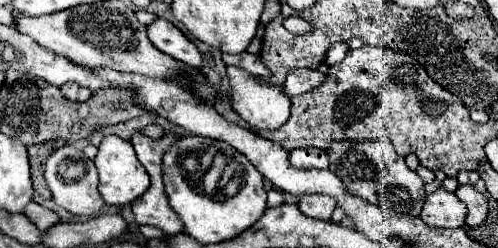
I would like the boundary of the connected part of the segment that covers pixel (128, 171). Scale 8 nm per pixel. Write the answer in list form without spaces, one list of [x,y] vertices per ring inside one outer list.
[[[116,135],[104,137],[98,147],[98,155],[94,163],[98,169],[98,177],[100,177],[98,191],[108,205],[128,205],[140,195],[144,195],[144,191],[150,187],[150,177],[146,169],[142,167],[142,163],[136,159],[132,143],[122,137],[116,137]]]

